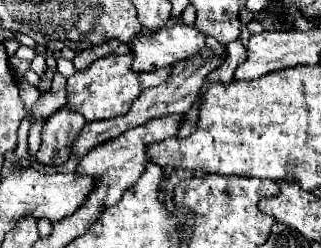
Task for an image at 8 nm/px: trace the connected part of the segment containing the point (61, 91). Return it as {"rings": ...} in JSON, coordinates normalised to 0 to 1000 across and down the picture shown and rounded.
{"rings":[[[171,290],[159,363],[128,379],[121,411],[103,435],[103,484],[153,476],[184,435],[196,435],[196,419],[209,419],[209,315],[190,290]]]}

